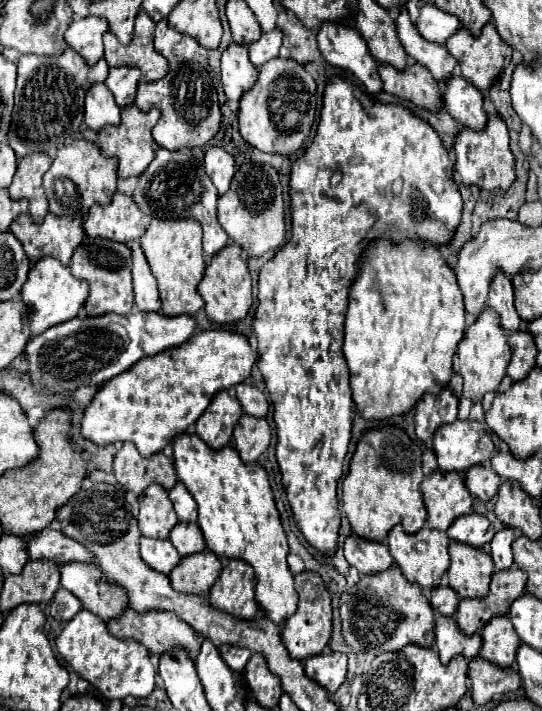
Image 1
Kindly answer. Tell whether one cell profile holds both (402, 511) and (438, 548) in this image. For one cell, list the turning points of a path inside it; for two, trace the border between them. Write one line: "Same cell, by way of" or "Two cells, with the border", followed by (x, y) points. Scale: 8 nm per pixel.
Two cells, with the border (395, 565), (395, 560), (392, 558), (386, 543), (390, 530), (394, 526), (401, 524), (408, 534), (415, 534), (426, 524)

